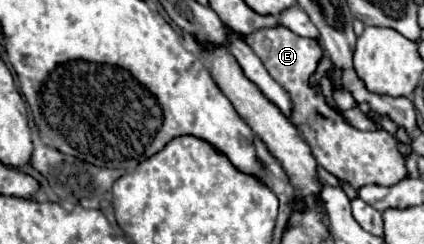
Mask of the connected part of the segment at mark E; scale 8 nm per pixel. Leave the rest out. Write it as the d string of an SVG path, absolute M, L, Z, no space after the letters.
M269 27L259 29L247 35L247 45L263 61L267 73L291 95L293 113L291 121L311 147L317 163L333 173L337 179L349 183L359 191L365 185L391 187L405 179L405 159L397 149L397 141L387 131L359 131L351 127L339 111L335 111L321 93L319 85L311 85L309 79L317 71L319 61L323 59L323 49L315 39L299 37L287 27Z

